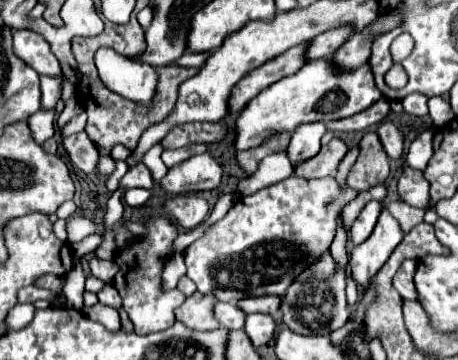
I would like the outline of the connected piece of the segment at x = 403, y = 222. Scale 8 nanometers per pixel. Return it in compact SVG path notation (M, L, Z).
M402 200L390 202L390 204L386 204L386 208L388 208L388 210L392 212L392 216L400 222L400 226L402 226L405 235L408 234L408 230L412 230L412 226L420 224L422 218L424 218L424 210L414 208L414 206L408 206L408 204L404 204Z

